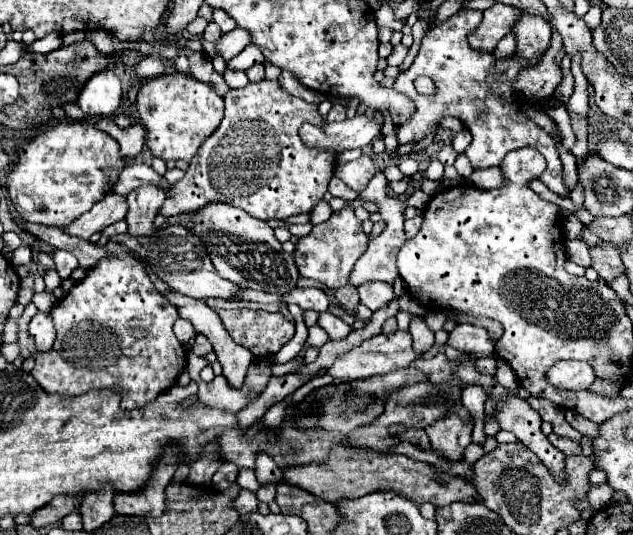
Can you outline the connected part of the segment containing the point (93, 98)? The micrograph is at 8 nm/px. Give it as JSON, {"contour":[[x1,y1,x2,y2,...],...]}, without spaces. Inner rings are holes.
{"contour":[[105,69,93,75,83,85,83,93,79,93,77,105,85,115,111,117,121,103,121,95,123,95,121,81,117,79,115,73]]}

